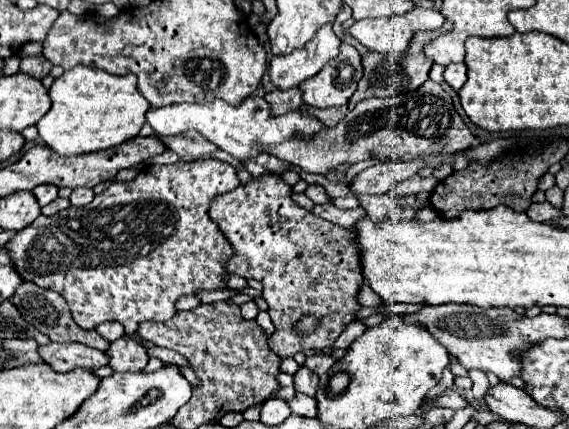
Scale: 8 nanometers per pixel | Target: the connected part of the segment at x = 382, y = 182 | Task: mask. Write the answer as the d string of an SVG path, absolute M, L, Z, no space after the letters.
M415 159L415 161L383 161L373 167L363 169L361 173L355 175L355 179L349 183L349 187L355 193L367 193L367 195L377 195L377 193L389 193L393 185L409 179L415 175L423 165L435 167L435 161L429 159Z

